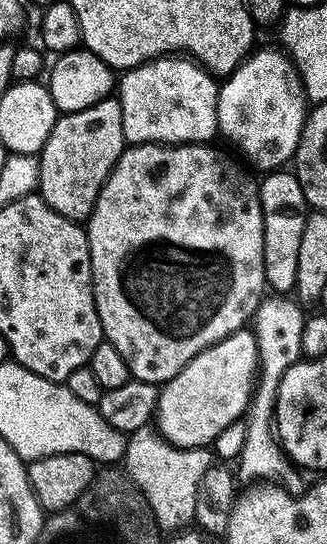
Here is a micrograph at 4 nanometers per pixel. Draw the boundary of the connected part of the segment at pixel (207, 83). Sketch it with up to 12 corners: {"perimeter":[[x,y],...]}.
{"perimeter":[[167,56],[120,78],[136,146],[219,137],[215,75]]}

